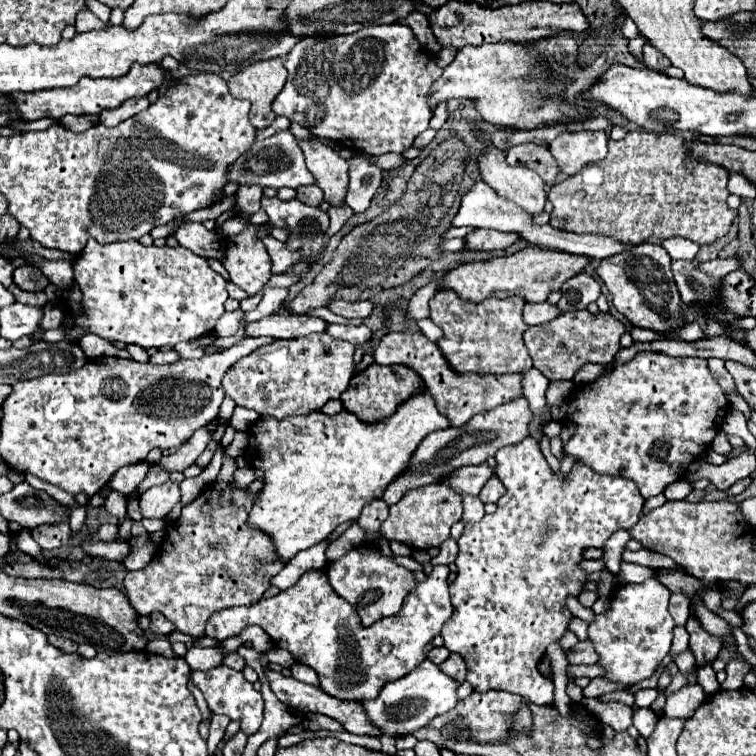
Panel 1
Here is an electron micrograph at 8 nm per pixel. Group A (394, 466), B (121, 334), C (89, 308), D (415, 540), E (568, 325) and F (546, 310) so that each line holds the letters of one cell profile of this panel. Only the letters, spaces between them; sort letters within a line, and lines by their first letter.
A
B C
D
E
F

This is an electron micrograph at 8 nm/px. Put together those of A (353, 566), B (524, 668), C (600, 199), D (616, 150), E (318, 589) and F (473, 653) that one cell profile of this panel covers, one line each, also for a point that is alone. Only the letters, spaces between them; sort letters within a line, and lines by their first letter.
A
B F
C D
E

